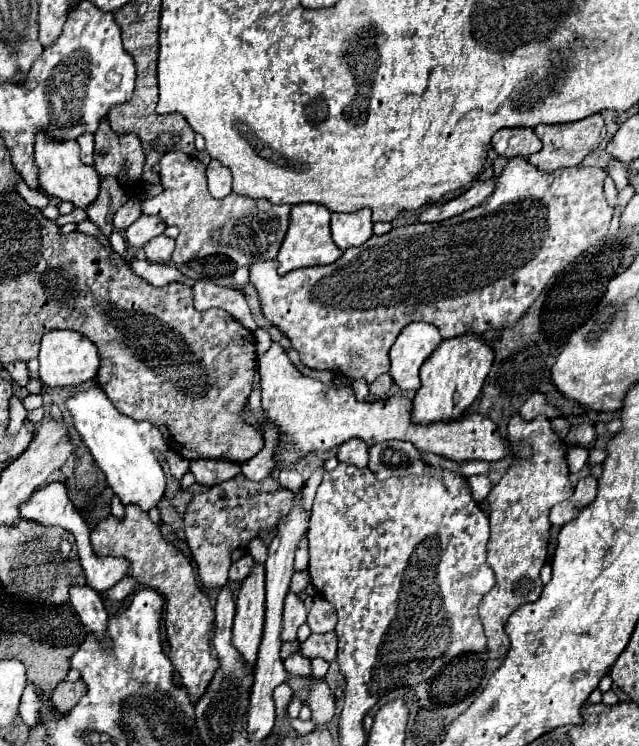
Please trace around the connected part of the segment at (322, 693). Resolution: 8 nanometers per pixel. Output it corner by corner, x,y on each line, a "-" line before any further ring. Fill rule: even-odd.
315,680
309,694
309,708
313,712
313,722
317,726
325,726
335,714
335,700
327,688
325,680

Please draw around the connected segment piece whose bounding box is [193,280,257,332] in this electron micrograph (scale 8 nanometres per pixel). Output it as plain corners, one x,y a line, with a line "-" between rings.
197,280
193,286
193,294
195,294
195,308
199,312
209,308
221,308
251,332
257,328
241,290
223,288
211,280

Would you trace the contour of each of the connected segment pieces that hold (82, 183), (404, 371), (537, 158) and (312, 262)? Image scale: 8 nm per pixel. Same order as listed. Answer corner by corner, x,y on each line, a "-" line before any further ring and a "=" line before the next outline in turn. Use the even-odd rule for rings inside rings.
37,132
35,164
39,168
39,188
47,192
47,196
73,202
79,208
87,208
97,198
99,176
93,166
87,166
81,162
77,140
51,140
45,132
=
427,322
407,324
395,338
389,360
391,378
401,390
419,388
419,368
431,356
431,352
443,342
439,330
=
595,114
595,116
583,118
579,122
569,122
569,124
559,124
559,126
543,126
541,124
535,128
535,132
543,142
543,148
529,160
531,160
531,164
543,168
545,172
553,172
553,170
565,168
565,166
579,166
581,160
589,152
593,152
605,138
605,120
603,120
603,116
=
297,204
291,208
291,224
287,230
287,236
281,244
281,250
277,254
279,260
279,274
287,274
297,268
307,266
325,266
341,258
341,250
335,248
331,240
329,230
329,216
331,212
323,204

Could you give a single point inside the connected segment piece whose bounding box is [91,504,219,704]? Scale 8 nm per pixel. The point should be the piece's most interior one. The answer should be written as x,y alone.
189,621

